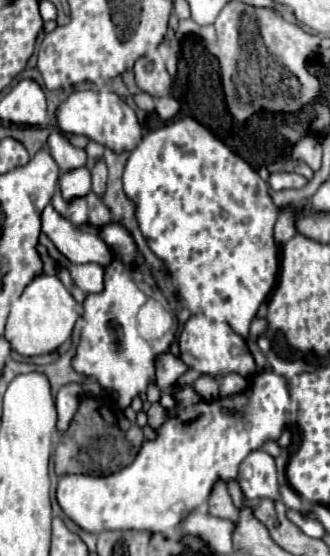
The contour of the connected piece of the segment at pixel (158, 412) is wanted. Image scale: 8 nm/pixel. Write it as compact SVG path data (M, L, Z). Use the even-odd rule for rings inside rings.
M152 403L152 407L146 413L148 413L148 425L154 427L154 429L160 427L166 419L166 409L160 403Z

